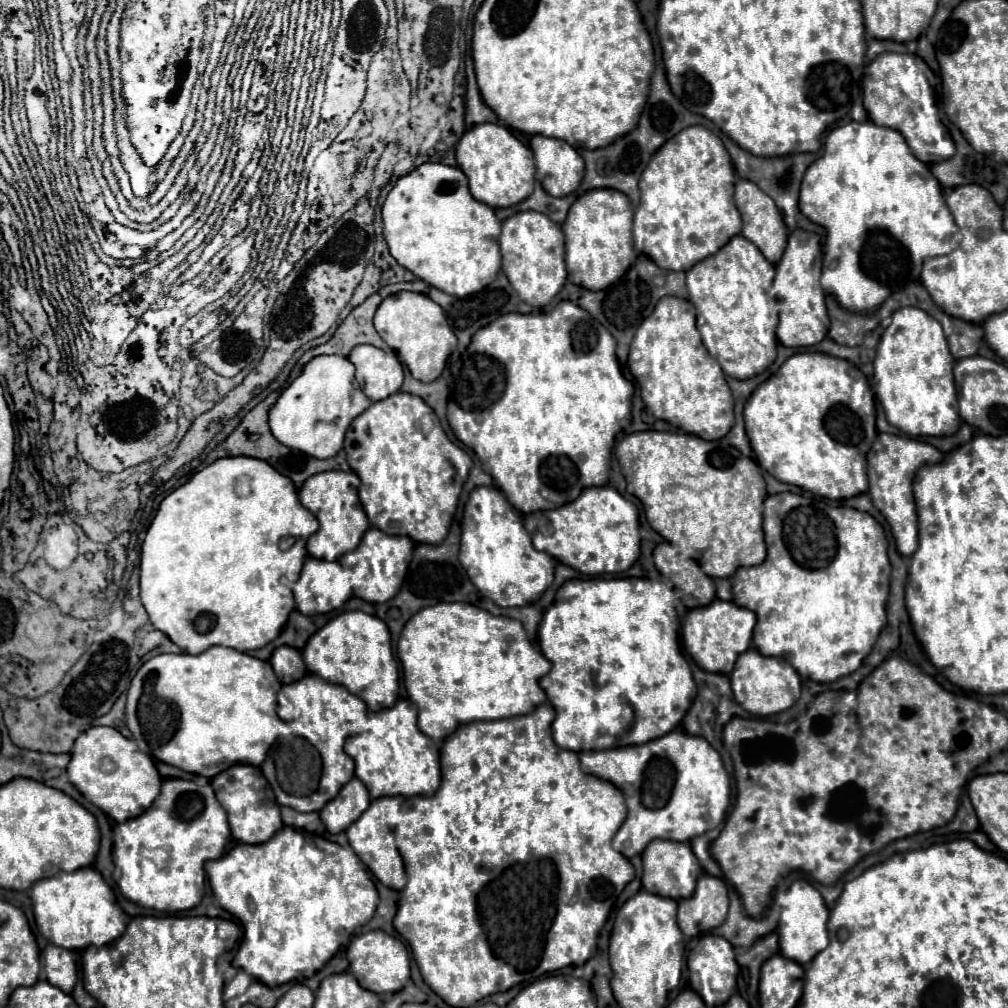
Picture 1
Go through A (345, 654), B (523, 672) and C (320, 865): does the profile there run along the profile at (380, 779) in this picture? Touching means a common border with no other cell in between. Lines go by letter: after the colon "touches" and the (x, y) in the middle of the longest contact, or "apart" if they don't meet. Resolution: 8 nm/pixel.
A: touches (383, 708)
B: touches (417, 722)
C: apart

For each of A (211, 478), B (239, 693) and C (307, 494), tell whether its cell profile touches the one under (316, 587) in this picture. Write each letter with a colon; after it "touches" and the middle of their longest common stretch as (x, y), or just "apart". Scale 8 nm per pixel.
A: touches (294, 583)
B: apart
C: touches (322, 558)

